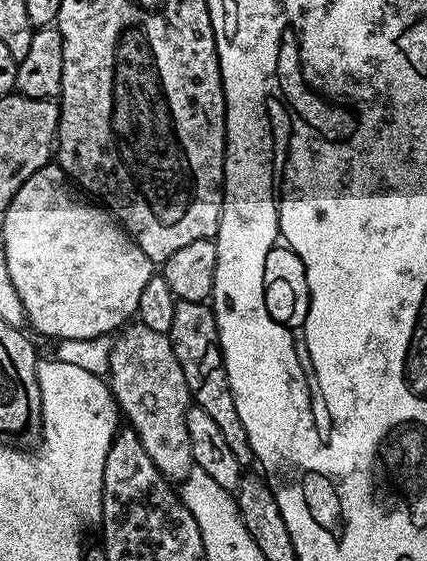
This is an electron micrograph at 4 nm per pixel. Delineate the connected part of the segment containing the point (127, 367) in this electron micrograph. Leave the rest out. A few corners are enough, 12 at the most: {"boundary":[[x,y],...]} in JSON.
{"boundary":[[128,322],[106,374],[169,481],[193,469],[192,398],[170,334]]}

